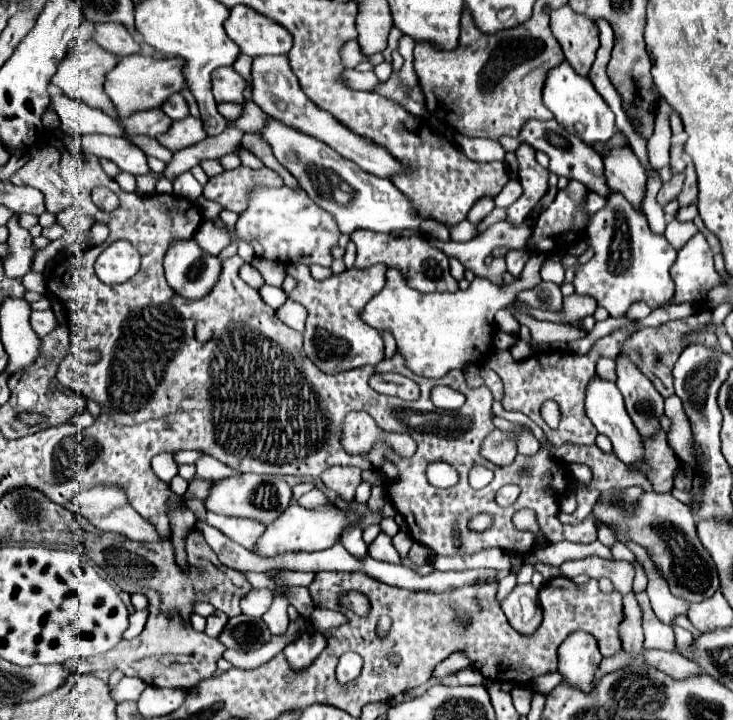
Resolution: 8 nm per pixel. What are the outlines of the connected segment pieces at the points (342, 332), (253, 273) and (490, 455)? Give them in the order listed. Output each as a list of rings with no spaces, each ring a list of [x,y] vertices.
[[[291,264],[287,272],[299,280],[297,288],[289,294],[291,300],[303,304],[309,312],[305,324],[305,354],[327,374],[337,374],[343,370],[353,370],[359,366],[377,366],[385,358],[385,348],[381,334],[375,328],[369,328],[361,320],[361,310],[367,300],[381,292],[385,284],[385,264],[375,264],[373,268],[363,270],[345,270],[323,282],[315,280],[307,266]]]
[[[243,264],[243,266],[239,268],[239,276],[241,276],[243,282],[247,282],[251,288],[257,288],[257,290],[265,284],[265,278],[263,278],[263,276],[259,274],[259,270],[253,268],[251,264]]]
[[[495,430],[483,440],[481,454],[497,466],[507,466],[517,456],[517,450],[515,442],[509,436],[505,436],[501,430]]]

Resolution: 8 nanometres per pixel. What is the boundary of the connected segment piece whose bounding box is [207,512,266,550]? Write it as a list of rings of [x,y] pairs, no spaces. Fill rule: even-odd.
[[[207,512],[207,522],[221,530],[225,536],[229,536],[233,542],[253,550],[255,540],[263,534],[265,526],[249,518],[229,518],[229,516],[219,516],[213,512]]]

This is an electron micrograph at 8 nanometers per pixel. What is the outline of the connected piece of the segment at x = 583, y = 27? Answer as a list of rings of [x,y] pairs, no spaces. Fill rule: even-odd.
[[[563,6],[551,14],[551,32],[561,44],[565,60],[573,70],[589,78],[589,70],[599,48],[599,30],[593,20],[583,14],[575,14],[569,6]]]

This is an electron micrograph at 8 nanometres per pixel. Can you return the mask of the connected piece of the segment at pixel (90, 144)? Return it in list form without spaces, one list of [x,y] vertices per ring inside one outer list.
[[[87,134],[81,136],[81,146],[85,154],[97,154],[99,158],[107,158],[115,162],[121,172],[129,172],[133,176],[151,174],[143,150],[125,142],[123,138],[107,136],[107,134]]]

